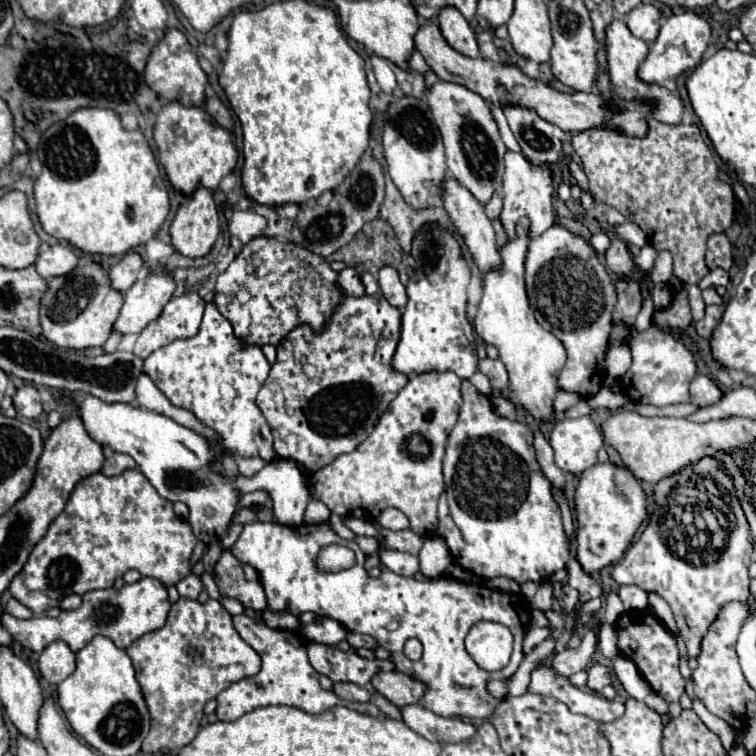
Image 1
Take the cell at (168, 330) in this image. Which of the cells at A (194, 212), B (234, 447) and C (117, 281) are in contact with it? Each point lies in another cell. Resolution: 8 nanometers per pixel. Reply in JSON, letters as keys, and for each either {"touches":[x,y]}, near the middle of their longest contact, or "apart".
{"A":"apart","B":{"touches":[180,338]},"C":"apart"}

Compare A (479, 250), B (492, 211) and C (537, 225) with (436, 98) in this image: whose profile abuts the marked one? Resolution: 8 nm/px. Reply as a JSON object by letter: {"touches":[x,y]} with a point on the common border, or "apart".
{"A":{"touches":[466,189]},"B":{"touches":[491,198]},"C":{"touches":[504,171]}}

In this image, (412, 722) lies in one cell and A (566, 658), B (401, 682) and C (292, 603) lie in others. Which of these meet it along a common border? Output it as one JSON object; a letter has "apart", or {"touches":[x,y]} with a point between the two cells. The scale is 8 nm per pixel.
{"A":"apart","B":{"touches":[409,705]},"C":{"touches":[442,715]}}

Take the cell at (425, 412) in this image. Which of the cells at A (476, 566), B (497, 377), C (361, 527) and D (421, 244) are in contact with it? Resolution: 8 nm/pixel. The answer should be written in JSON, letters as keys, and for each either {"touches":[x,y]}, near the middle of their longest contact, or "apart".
{"A":{"touches":[443,456]},"B":"apart","C":{"touches":[360,516]},"D":{"touches":[440,372]}}

